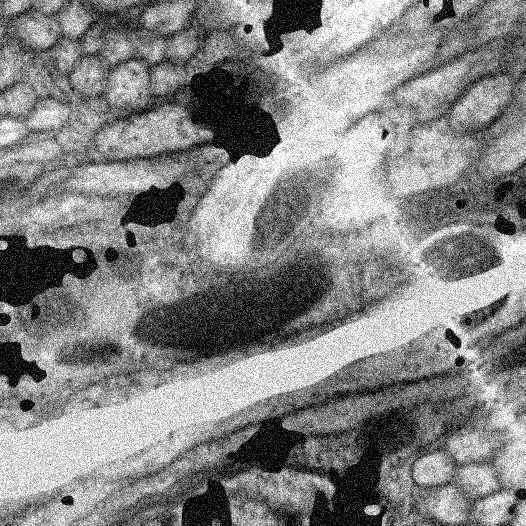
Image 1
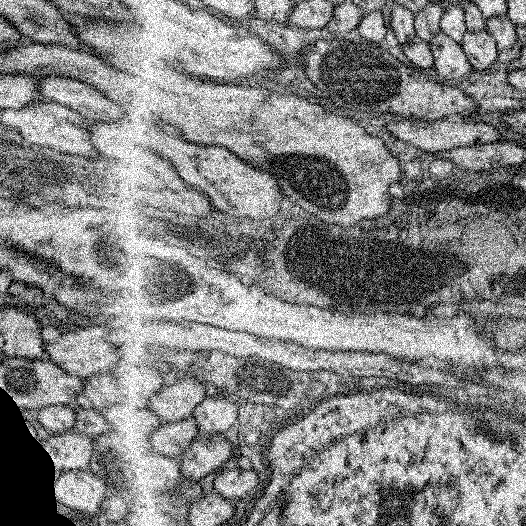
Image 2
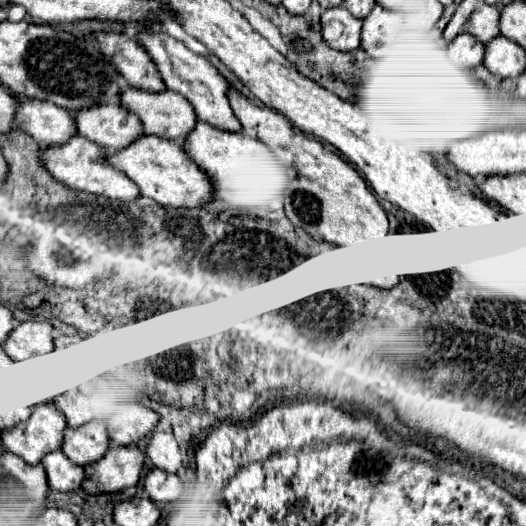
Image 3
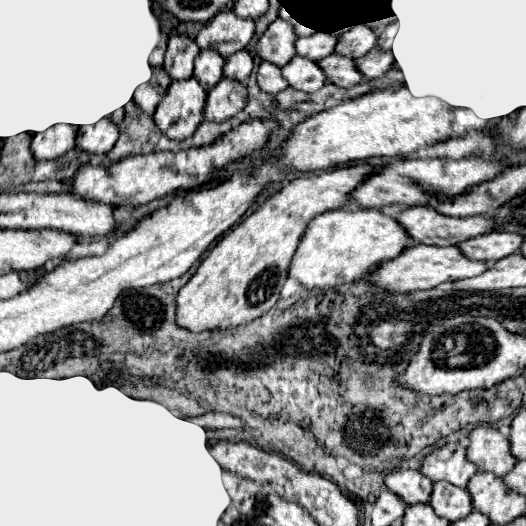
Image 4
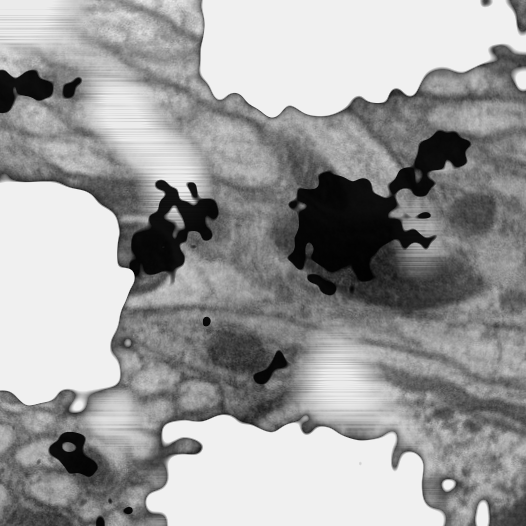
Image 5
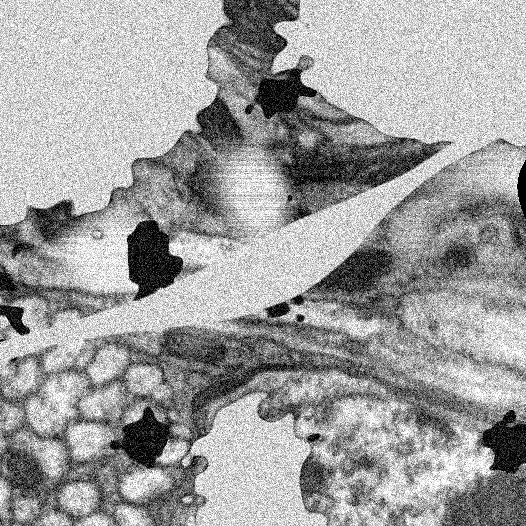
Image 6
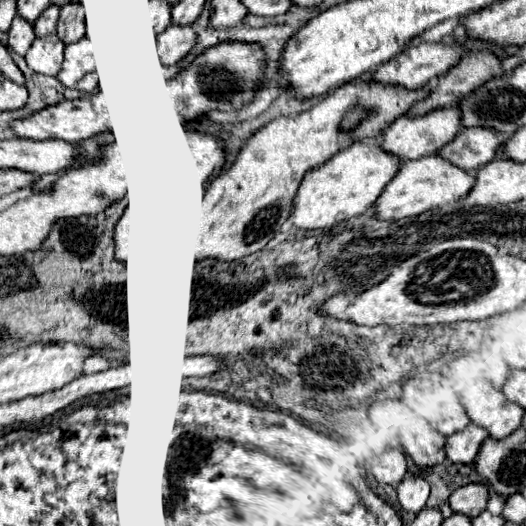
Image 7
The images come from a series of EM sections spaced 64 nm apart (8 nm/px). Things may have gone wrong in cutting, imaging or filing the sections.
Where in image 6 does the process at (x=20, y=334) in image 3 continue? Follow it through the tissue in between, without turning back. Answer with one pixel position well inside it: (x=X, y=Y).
(x=73, y=348)

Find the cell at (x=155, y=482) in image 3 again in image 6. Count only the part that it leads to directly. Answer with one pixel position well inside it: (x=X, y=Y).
(x=168, y=452)

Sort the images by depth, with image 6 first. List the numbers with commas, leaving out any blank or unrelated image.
6, 2, 1, 5, 7, 4, 3

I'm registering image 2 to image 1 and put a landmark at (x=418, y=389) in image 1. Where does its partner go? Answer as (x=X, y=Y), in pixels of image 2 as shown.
(x=225, y=336)

